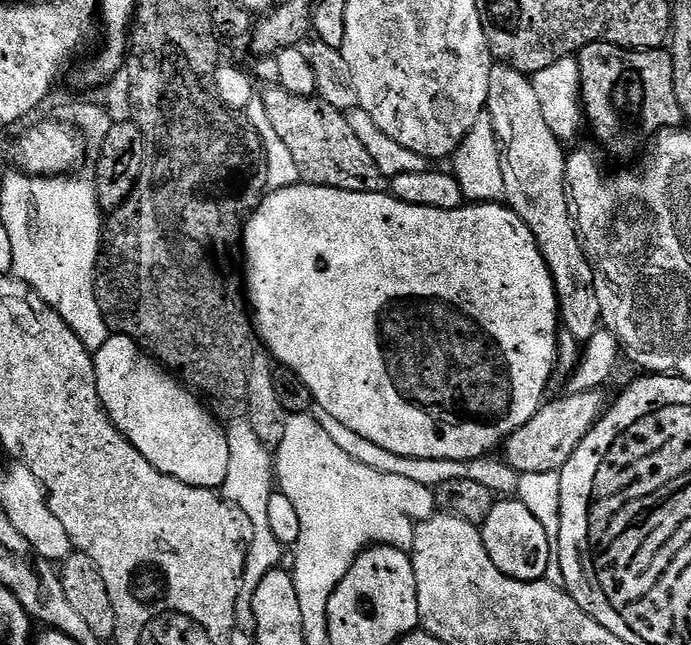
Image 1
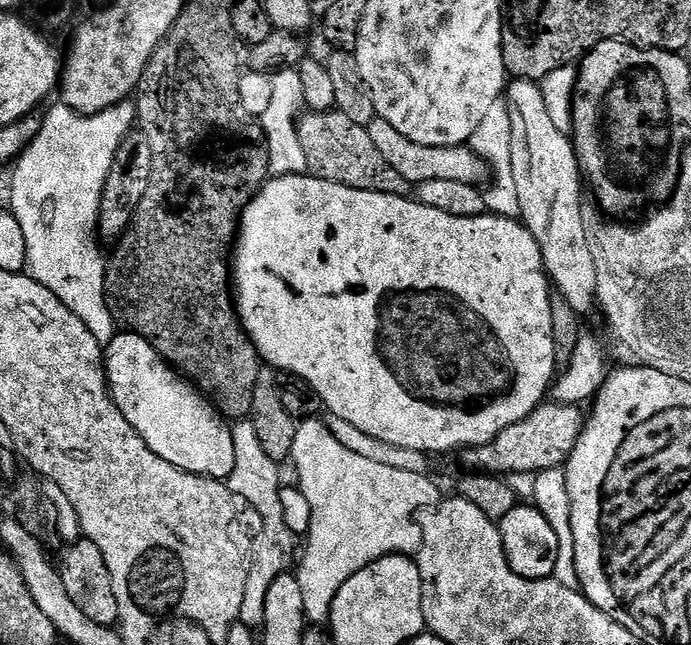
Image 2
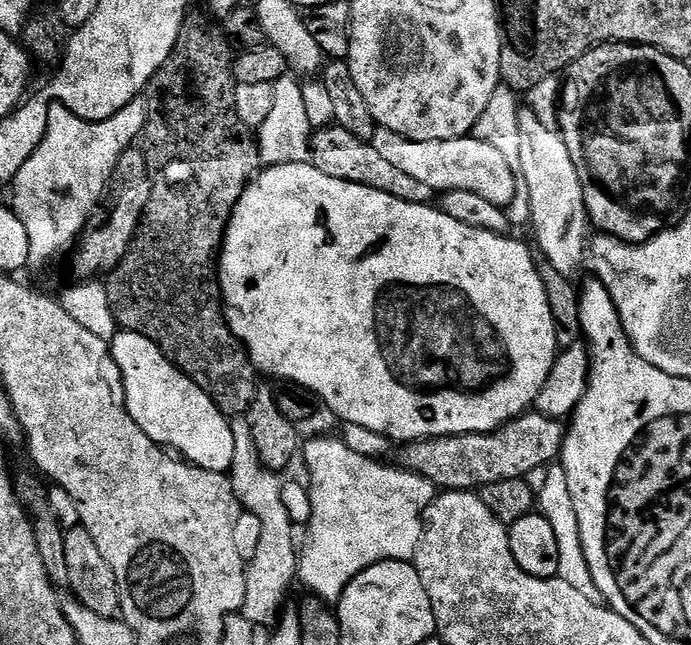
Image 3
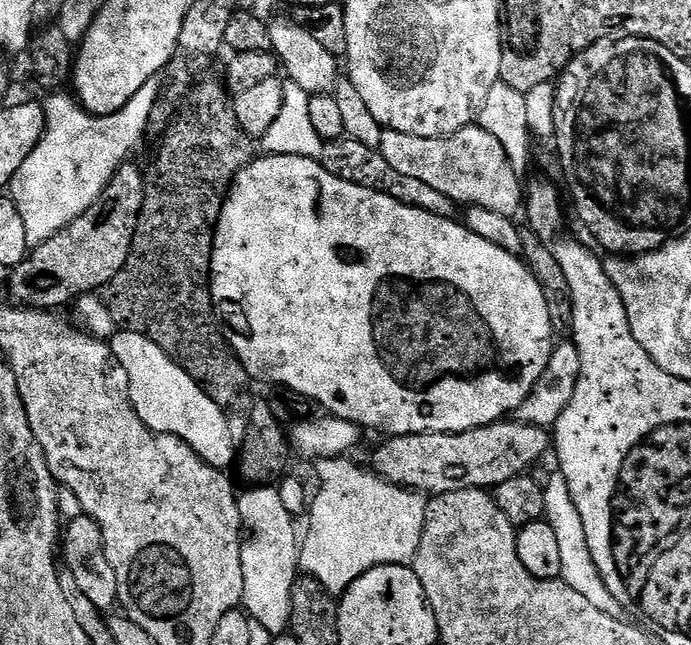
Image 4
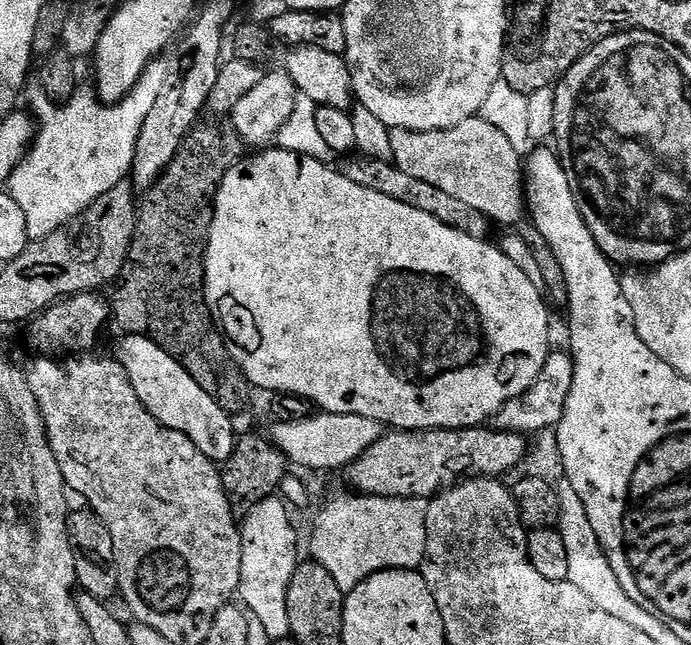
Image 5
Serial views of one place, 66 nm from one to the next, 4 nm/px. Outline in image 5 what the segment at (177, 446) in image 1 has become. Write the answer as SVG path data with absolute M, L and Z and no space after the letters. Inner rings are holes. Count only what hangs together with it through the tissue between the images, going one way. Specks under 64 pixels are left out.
M124 334L119 338L115 359L119 360L122 370L126 370L126 378L130 378L130 386L134 386L134 394L138 394L142 406L162 427L186 434L206 458L214 462L228 460L238 439L238 432L232 429L233 417L224 412L222 406L218 406L218 402L214 402L214 398L210 398L190 374L186 374L179 362L162 350L162 346L141 336Z

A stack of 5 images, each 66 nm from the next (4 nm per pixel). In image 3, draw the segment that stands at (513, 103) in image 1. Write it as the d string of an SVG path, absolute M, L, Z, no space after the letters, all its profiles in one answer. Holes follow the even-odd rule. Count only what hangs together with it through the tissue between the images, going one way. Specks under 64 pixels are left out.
M521 107L518 134L522 161L522 170L518 176L528 197L530 225L536 231L535 247L558 270L558 274L576 278L580 267L583 264L585 267L586 253L590 248L590 221L586 202L582 198L578 170L574 170L574 162L559 131L542 126L542 122L538 122L538 114L534 114L530 107Z

